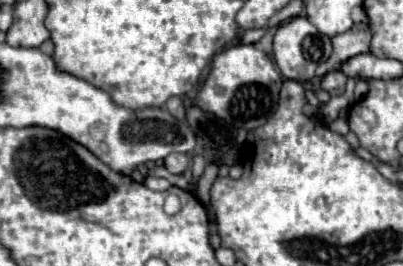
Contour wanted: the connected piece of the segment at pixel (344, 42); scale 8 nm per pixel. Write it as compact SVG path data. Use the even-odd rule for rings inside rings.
M354 24L352 30L334 36L332 44L334 44L334 54L326 62L320 62L316 66L314 77L319 75L320 65L321 74L326 73L326 71L330 72L339 69L340 64L346 62L348 58L352 58L356 54L368 52L370 50L370 30L368 30L368 24Z

